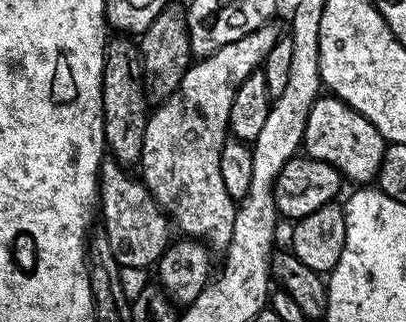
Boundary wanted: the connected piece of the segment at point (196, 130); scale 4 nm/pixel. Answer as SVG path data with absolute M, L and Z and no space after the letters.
M268 22L258 31L242 35L242 39L234 43L226 43L226 47L214 51L209 57L193 60L182 75L182 83L178 83L176 90L147 114L145 138L142 140L138 162L139 176L169 222L177 230L180 228L185 238L203 239L213 250L224 251L230 243L238 206L226 191L219 166L226 134L229 132L231 104L234 103L235 93L242 87L243 81L263 66L270 49L282 36L282 31L275 25L275 22Z

